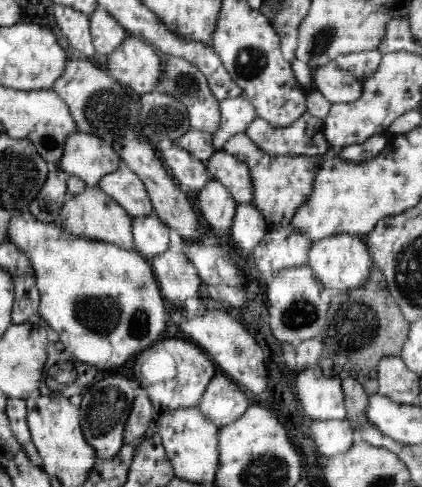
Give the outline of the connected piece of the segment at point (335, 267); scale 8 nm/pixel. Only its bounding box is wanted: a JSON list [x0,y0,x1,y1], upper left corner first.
[307,234,374,293]

